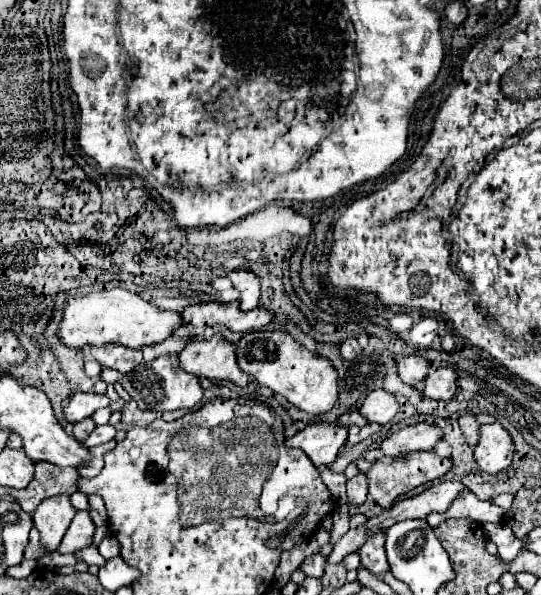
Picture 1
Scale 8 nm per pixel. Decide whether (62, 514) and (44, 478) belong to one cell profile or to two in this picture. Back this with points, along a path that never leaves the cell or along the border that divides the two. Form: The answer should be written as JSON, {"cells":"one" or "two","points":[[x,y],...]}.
{"cells":"two","points":[[32,514],[34,511],[36,511],[38,505],[40,505],[40,503],[44,499],[55,497],[56,495],[61,494],[66,494],[70,496]]}

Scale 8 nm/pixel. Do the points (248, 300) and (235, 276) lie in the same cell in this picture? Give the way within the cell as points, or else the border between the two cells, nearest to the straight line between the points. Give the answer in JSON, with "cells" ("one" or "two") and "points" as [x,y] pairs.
{"cells":"one","points":[[251,288]]}

